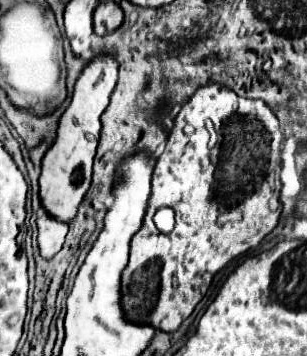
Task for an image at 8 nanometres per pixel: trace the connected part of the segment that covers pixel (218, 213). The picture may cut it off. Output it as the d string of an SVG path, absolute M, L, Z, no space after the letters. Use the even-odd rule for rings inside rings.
M209 84L209 86L201 86L183 106L181 112L175 116L173 120L173 128L169 130L169 138L167 138L167 146L163 150L163 154L157 158L155 170L153 170L153 194L149 200L149 208L147 214L143 218L143 226L135 233L131 240L131 256L129 256L129 264L123 270L123 280L121 280L121 296L123 296L123 310L127 314L127 318L131 322L137 324L153 324L155 328L165 328L165 332L175 332L181 322L185 318L189 318L189 314L195 310L195 306L199 304L199 300L205 296L215 272L219 272L223 266L227 266L229 260L233 260L239 254L245 254L247 250L259 246L259 242L277 226L279 214L281 214L281 202L279 202L279 188L281 188L281 180L279 180L279 172L281 172L281 144L283 144L283 132L279 126L279 120L275 116L275 112L263 102L263 100L251 100L251 98L243 98L237 96L231 88L223 86L223 84ZM169 206L175 212L175 228L168 233L161 233L155 224L153 224L153 214L163 208Z

